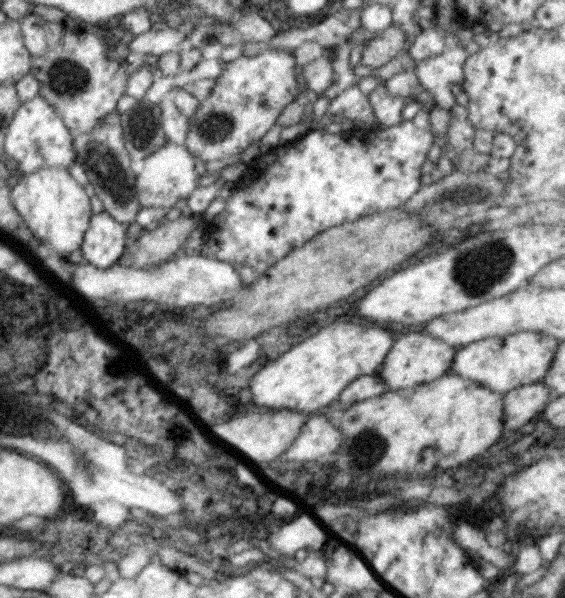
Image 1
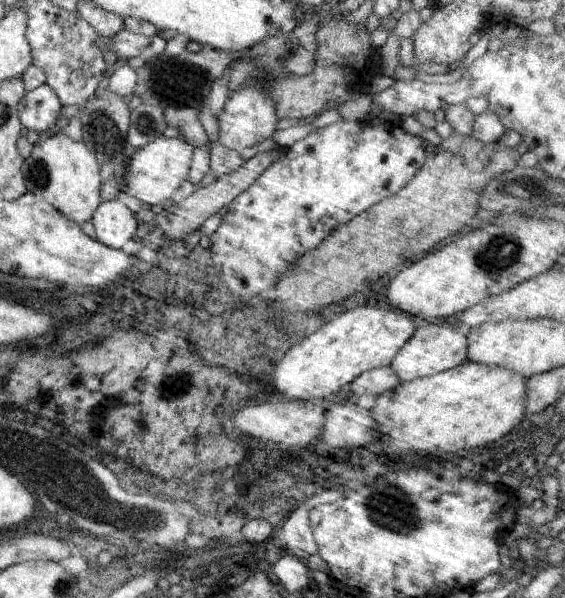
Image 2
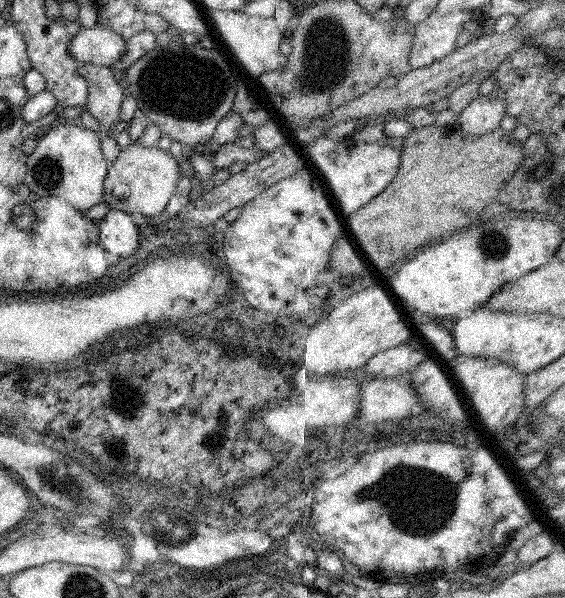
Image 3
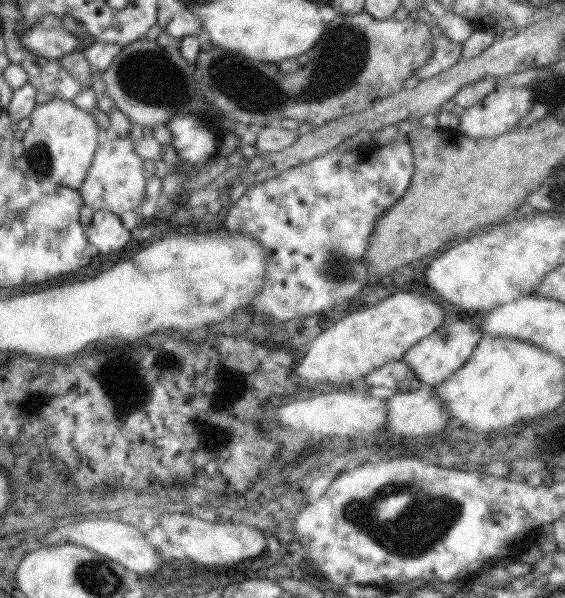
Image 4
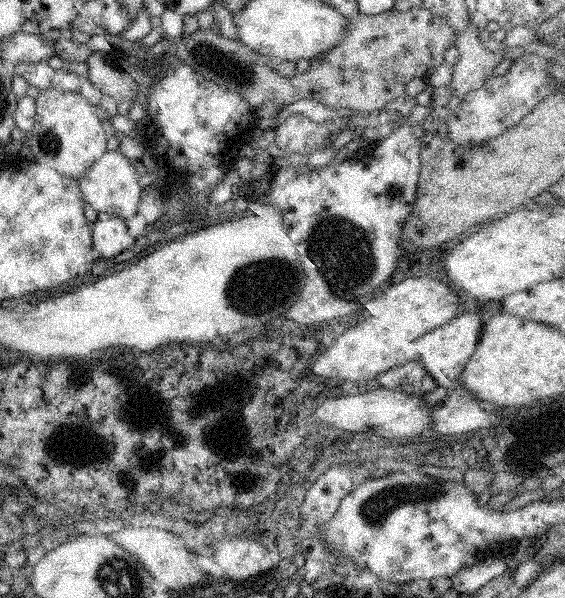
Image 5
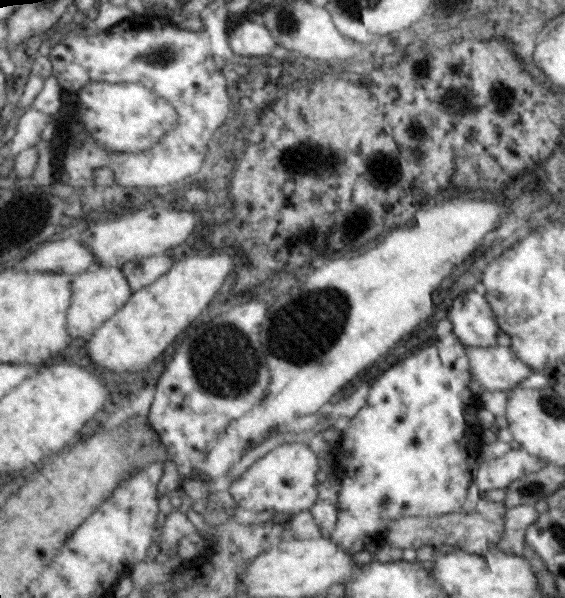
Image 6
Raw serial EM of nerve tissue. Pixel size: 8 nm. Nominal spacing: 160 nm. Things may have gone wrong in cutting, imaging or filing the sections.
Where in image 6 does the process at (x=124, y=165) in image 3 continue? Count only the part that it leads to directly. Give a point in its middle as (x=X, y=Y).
(x=498, y=369)

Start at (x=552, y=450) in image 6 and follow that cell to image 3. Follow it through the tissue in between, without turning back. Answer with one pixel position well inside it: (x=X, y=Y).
(x=66, y=164)

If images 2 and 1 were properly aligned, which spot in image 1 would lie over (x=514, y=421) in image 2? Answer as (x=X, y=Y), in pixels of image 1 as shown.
(x=508, y=428)

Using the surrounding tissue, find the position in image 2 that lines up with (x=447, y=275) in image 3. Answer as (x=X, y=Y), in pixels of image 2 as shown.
(x=463, y=274)

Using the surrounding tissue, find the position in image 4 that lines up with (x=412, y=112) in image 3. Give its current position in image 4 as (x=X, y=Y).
(x=425, y=114)

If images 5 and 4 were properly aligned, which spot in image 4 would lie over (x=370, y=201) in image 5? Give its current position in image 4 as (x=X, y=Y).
(x=376, y=207)

